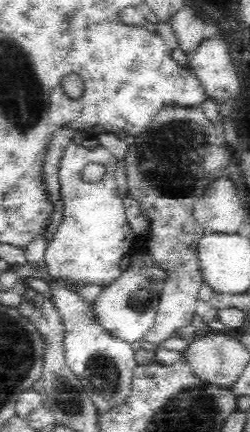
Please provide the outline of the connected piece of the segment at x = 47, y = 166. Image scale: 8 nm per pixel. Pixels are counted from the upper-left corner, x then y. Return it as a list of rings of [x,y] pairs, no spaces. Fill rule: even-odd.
[[[59,129],[53,139],[49,141],[47,149],[45,149],[45,157],[41,163],[41,187],[45,193],[45,199],[49,201],[49,205],[55,209],[55,205],[61,201],[61,193],[59,193],[59,181],[57,181],[57,171],[59,171],[59,161],[65,153],[65,149],[69,147],[69,143],[73,143],[73,135],[75,131],[69,129]]]

